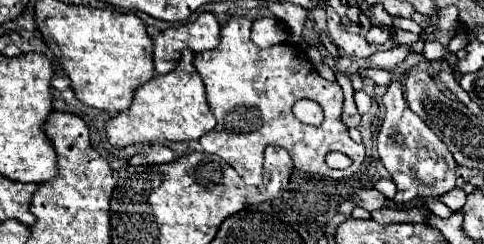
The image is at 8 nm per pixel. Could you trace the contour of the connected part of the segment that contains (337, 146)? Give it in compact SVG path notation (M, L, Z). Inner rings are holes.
M230 18L220 28L220 44L214 50L194 54L192 64L204 82L208 106L216 116L216 128L198 140L202 150L226 160L249 186L262 185L264 148L270 144L288 150L294 166L302 172L330 178L356 174L364 162L364 146L354 142L348 136L348 128L340 122L342 88L336 82L324 80L312 68L306 52L292 42L258 48L250 40L250 28L252 22L248 18ZM302 98L316 100L324 108L326 118L320 126L302 124L292 114L292 104ZM332 150L346 154L352 164L346 170L330 170L324 156Z

